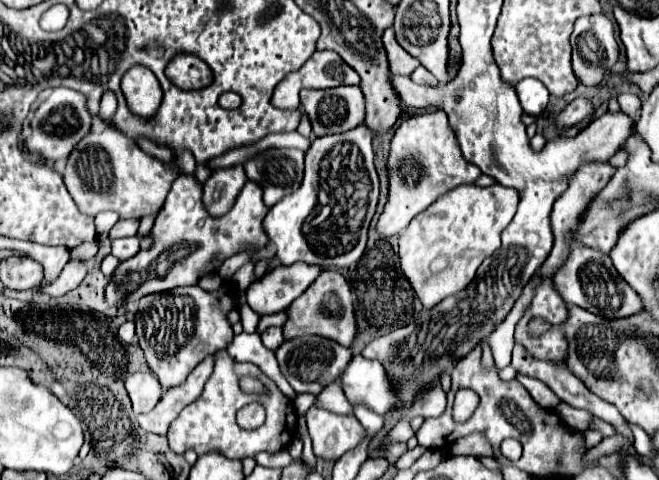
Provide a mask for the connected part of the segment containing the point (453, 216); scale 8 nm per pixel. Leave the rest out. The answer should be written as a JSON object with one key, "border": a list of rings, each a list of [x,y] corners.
{"border":[[[475,184],[457,186],[411,220],[407,230],[399,236],[399,258],[401,258],[399,266],[401,272],[409,278],[413,290],[417,292],[425,308],[433,308],[437,306],[437,302],[445,300],[447,296],[459,294],[461,290],[465,290],[465,286],[469,286],[469,282],[475,278],[479,264],[501,246],[501,232],[513,220],[517,202],[519,202],[517,190],[505,188],[501,184],[493,184],[489,188],[481,188]]]}

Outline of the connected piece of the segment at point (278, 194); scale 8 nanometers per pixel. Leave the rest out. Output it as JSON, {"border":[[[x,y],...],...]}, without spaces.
{"border":[[[269,148],[243,162],[247,178],[263,188],[263,202],[267,208],[301,186],[303,156],[305,152],[293,148]]]}

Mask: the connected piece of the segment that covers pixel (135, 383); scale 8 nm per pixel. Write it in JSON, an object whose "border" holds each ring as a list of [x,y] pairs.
{"border":[[[133,372],[125,376],[125,388],[133,402],[133,412],[143,414],[155,408],[163,396],[163,388],[151,372]]]}

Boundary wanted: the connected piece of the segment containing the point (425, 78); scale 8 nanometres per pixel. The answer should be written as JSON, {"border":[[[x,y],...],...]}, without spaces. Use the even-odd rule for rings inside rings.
{"border":[[[419,66],[413,74],[411,74],[411,80],[417,82],[417,84],[427,84],[427,86],[437,86],[439,80],[433,78],[433,74],[429,74],[429,70],[425,70],[425,66]]]}

